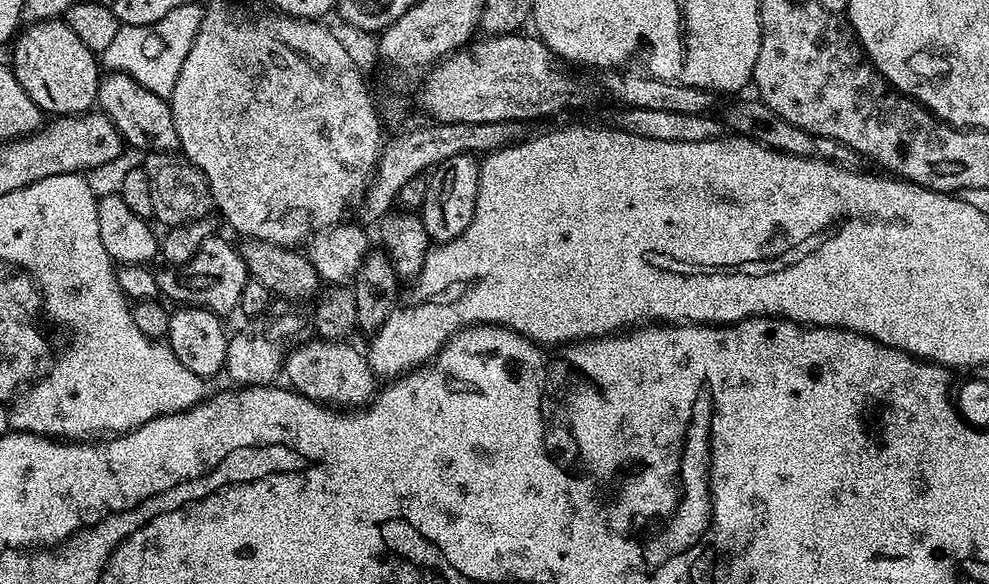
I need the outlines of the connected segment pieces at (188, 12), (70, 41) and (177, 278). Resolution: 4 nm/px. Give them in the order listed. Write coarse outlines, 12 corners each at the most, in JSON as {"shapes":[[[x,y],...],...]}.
{"shapes":[[[204,8],[121,24],[102,54],[154,94],[171,97]],[[63,19],[15,37],[11,70],[41,113],[96,104],[97,53]],[[207,236],[188,264],[164,266],[165,297],[217,314],[249,279],[239,247]]]}

